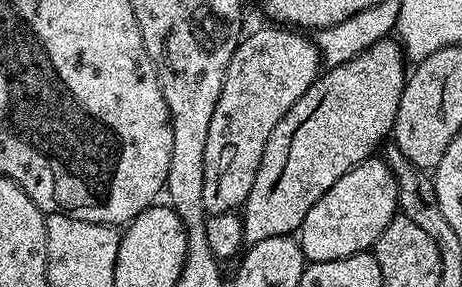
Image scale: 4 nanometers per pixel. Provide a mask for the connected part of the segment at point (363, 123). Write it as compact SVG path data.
M394 38L380 40L372 46L368 46L362 53L356 54L350 61L331 67L319 75L312 87L296 102L296 106L292 106L292 110L288 110L288 114L284 114L284 118L280 118L280 122L276 122L276 130L272 130L272 134L268 138L268 146L264 146L264 158L260 158L260 170L256 170L256 182L252 182L252 190L240 212L244 226L244 241L247 245L260 242L264 238L276 238L297 233L302 227L304 218L308 218L308 210L312 210L312 206L316 206L316 202L320 202L320 198L324 198L324 194L328 194L328 190L332 190L332 186L336 186L336 182L340 178L344 178L344 174L348 174L348 170L352 170L360 162L371 159L377 153L374 151L378 146L380 148L394 131L396 110L400 110L400 94L406 85L407 75L408 61L402 51L401 43Z

